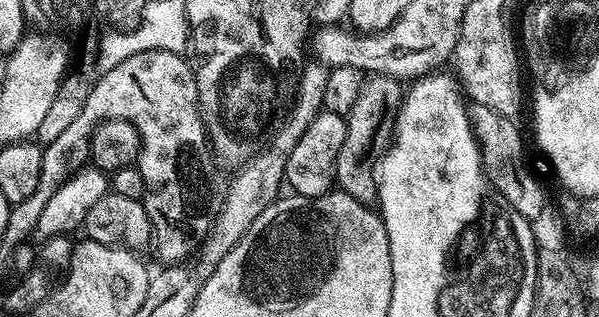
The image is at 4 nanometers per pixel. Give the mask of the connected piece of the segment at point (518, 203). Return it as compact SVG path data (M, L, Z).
M475 106L472 111L474 135L478 138L478 147L482 150L482 168L490 184L519 211L525 219L533 221L543 212L548 204L546 191L538 184L536 176L530 172L526 164L526 147L522 144L522 135L518 132L515 120L504 117L500 113L492 113L492 109Z

